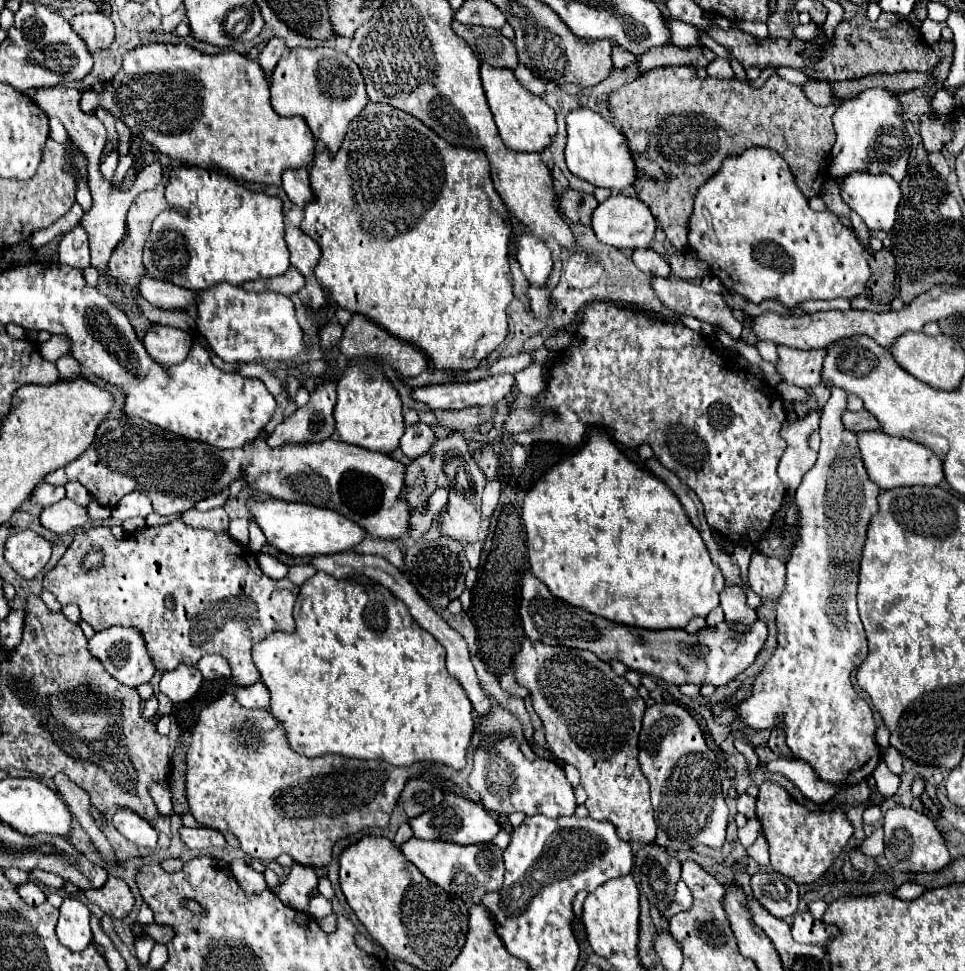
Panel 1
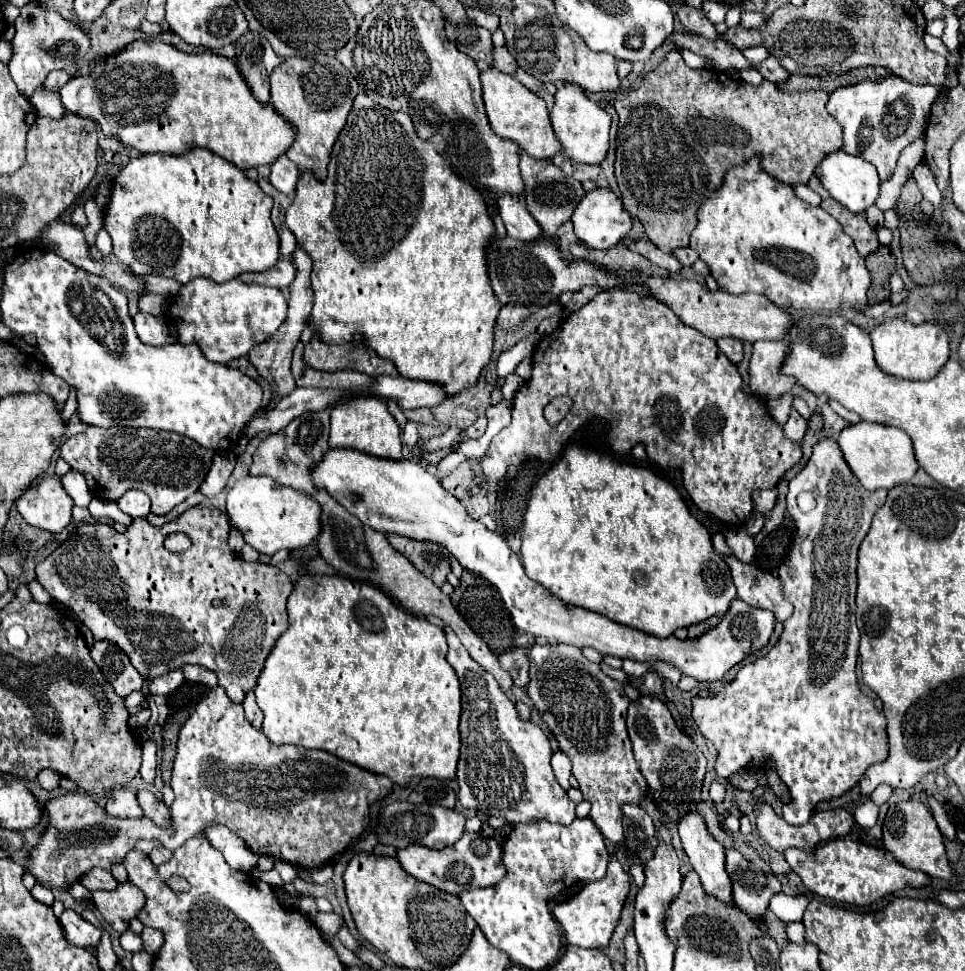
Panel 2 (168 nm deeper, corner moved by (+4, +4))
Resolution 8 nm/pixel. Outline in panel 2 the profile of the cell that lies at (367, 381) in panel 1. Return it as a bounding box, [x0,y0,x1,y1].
[330,395,402,459]

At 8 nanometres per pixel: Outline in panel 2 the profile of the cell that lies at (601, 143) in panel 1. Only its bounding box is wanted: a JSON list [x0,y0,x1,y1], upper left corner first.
[550,83,610,165]

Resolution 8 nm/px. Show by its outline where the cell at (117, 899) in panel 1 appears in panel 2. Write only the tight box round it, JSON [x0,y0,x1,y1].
[92,883,144,931]

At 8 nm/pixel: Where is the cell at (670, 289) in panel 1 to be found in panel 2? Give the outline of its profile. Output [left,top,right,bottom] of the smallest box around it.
[716,337,742,365]

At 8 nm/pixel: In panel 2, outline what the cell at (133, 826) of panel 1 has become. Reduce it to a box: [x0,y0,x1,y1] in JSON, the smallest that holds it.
[106,789,144,819]

